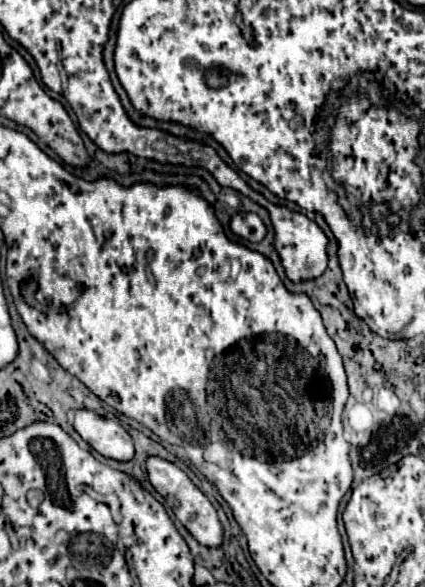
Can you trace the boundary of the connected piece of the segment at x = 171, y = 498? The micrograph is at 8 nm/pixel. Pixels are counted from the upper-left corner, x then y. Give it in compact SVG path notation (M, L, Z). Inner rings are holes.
M149 457L147 459L147 473L149 473L149 481L155 487L155 491L167 501L167 505L171 507L171 511L175 513L175 517L181 521L181 525L205 547L219 547L223 541L223 527L219 523L217 511L211 505L211 501L191 483L191 479L173 463L161 459L161 457Z

